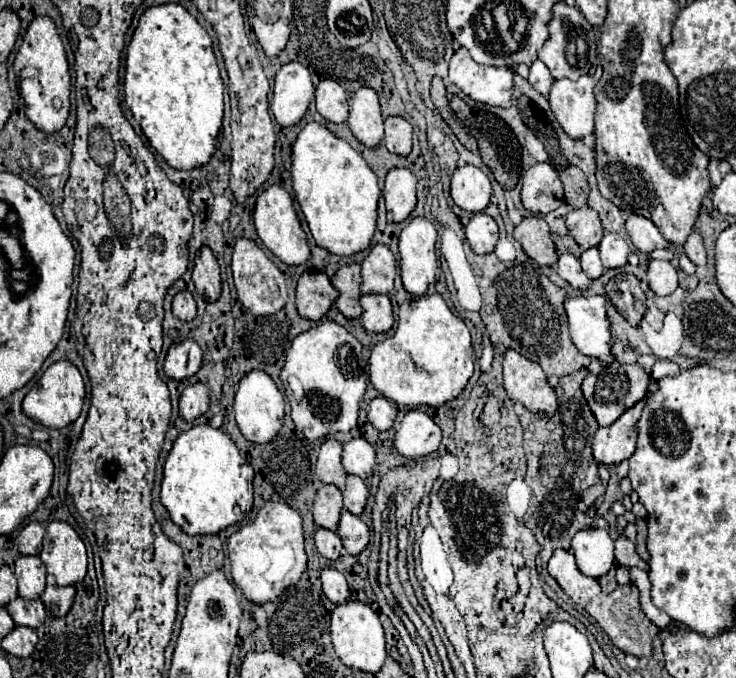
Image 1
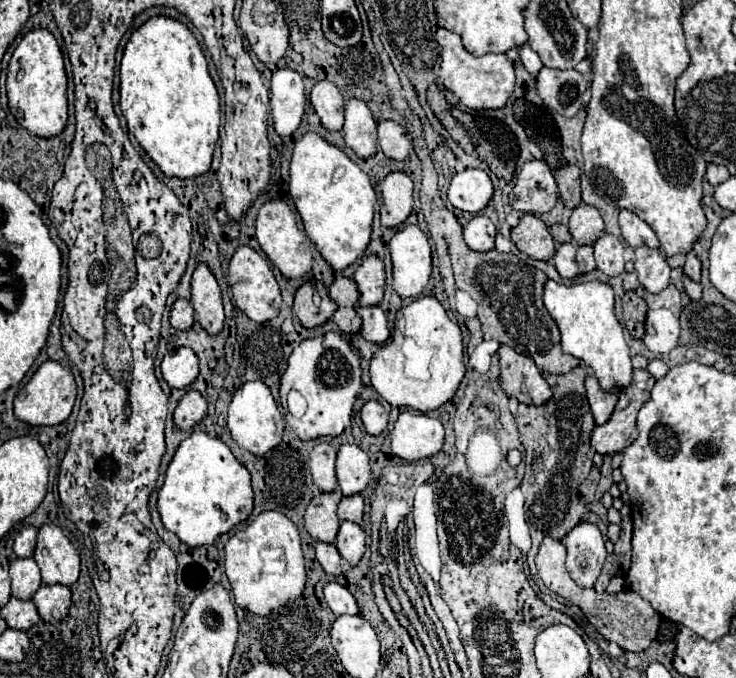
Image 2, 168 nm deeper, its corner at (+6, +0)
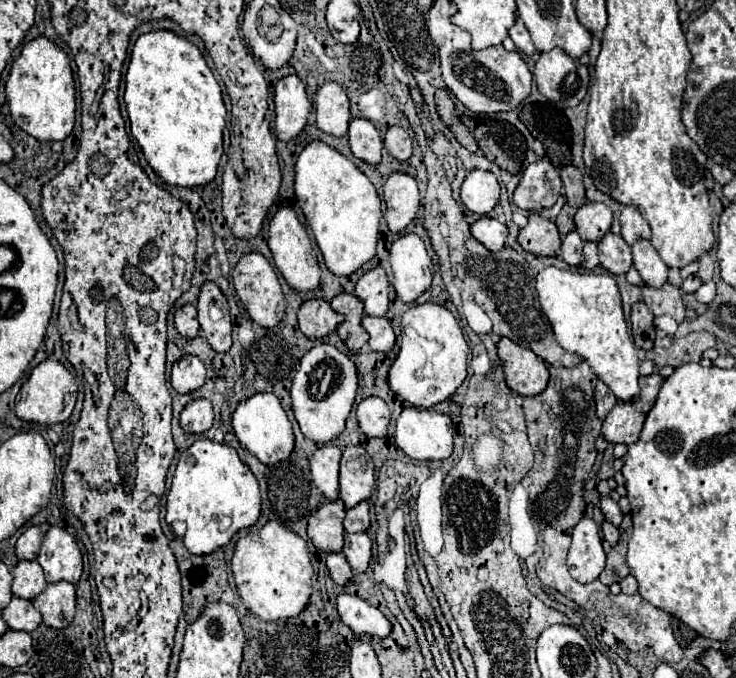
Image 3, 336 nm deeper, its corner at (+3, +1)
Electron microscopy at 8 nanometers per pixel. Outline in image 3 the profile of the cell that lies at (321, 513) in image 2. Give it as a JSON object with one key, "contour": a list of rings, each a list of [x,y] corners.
{"contour":[[[341,499],[325,501],[321,507],[313,509],[307,523],[307,535],[311,543],[325,553],[341,551],[345,533],[343,517],[345,517],[345,505]]]}

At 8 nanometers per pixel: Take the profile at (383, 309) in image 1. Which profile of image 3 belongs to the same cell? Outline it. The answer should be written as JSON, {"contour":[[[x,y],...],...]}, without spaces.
{"contour":[[[365,315],[363,317],[363,327],[369,333],[369,347],[373,351],[391,351],[395,347],[395,333],[385,317],[373,317]]]}

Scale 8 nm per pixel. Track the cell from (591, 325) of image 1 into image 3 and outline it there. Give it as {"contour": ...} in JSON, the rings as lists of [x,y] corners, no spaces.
{"contour":[[[545,267],[539,271],[535,287],[541,309],[553,327],[557,343],[565,351],[583,357],[591,365],[593,373],[615,393],[617,399],[633,399],[639,391],[639,359],[633,337],[627,331],[615,279],[607,273],[581,275],[559,271],[557,267]]]}

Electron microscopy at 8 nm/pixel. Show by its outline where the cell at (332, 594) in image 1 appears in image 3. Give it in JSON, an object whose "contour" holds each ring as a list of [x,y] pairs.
{"contour":[[[341,593],[337,597],[337,611],[341,621],[351,627],[355,635],[377,635],[385,639],[391,631],[391,623],[387,621],[387,617],[357,595]]]}

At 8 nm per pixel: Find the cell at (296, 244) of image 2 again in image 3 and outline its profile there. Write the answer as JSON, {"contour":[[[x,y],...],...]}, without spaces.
{"contour":[[[279,207],[279,211],[273,215],[273,219],[269,223],[267,245],[273,253],[275,267],[281,271],[281,275],[285,277],[289,287],[293,287],[297,291],[309,291],[309,289],[315,289],[319,285],[321,269],[317,263],[317,253],[311,245],[307,229],[299,223],[299,217],[291,207]]]}

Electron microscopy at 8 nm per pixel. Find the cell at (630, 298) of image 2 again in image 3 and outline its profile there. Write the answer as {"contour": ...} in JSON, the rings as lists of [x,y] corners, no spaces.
{"contour":[[[635,303],[631,307],[631,333],[635,339],[635,345],[641,349],[653,349],[653,341],[655,341],[655,327],[653,327],[653,313],[649,311],[649,307],[645,303]]]}

